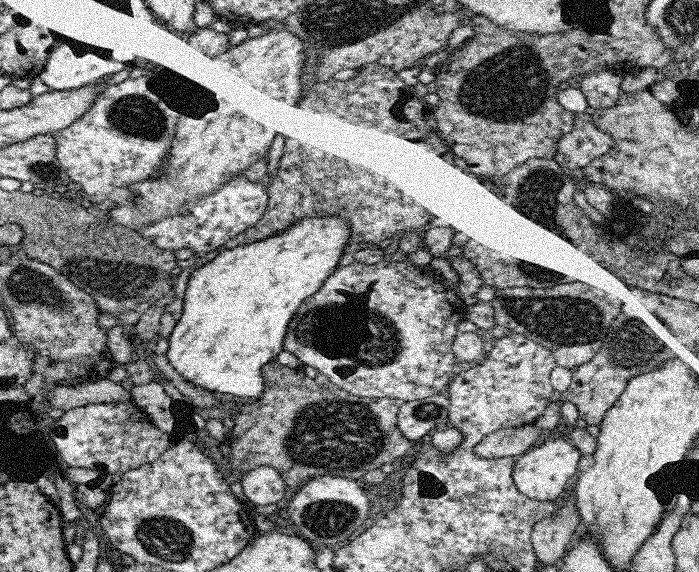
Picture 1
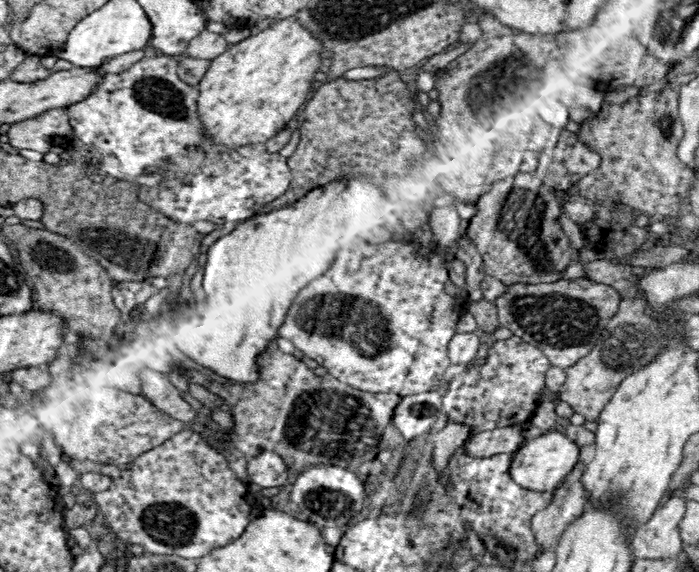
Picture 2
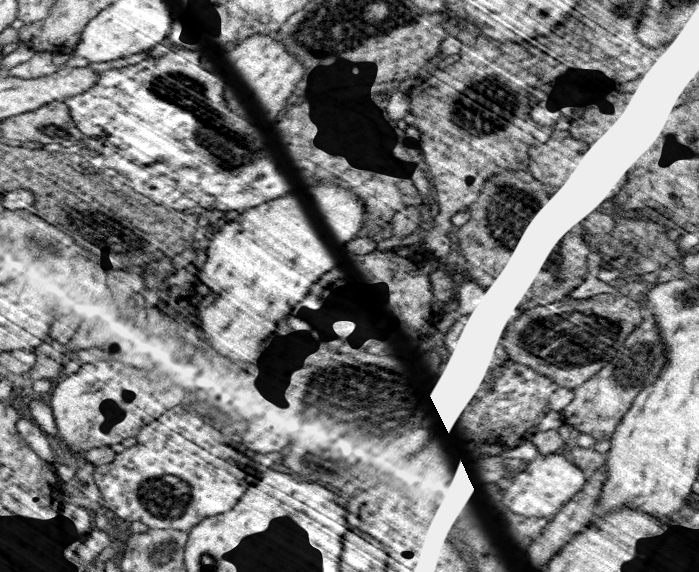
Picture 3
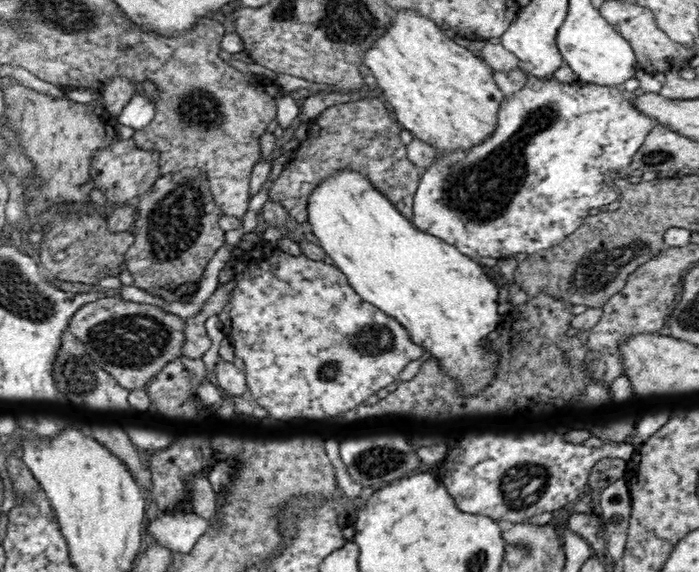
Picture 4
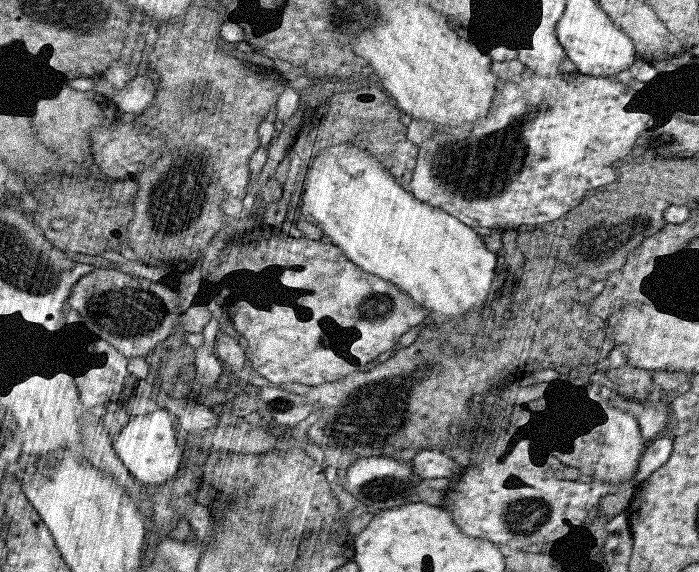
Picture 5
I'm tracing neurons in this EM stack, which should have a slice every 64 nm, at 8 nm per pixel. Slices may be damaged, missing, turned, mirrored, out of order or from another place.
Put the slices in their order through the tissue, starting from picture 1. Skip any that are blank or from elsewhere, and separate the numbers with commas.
1, 2, 3, 4, 5

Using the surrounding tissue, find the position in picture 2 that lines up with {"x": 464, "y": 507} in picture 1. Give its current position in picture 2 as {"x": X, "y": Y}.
{"x": 462, "y": 504}

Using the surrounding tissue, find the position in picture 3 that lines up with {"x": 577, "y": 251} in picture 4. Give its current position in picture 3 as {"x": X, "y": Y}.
{"x": 125, "y": 209}

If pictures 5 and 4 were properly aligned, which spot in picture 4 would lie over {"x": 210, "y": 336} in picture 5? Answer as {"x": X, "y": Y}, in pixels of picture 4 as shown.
{"x": 210, "y": 363}

